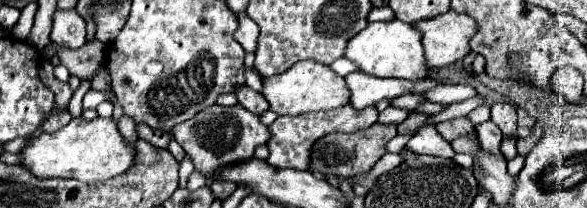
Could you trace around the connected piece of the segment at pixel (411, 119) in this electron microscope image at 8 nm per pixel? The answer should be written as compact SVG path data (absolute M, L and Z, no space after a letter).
M410 112L408 118L398 124L398 134L408 134L408 132L418 132L422 126L426 126L430 114L424 114L424 112Z

